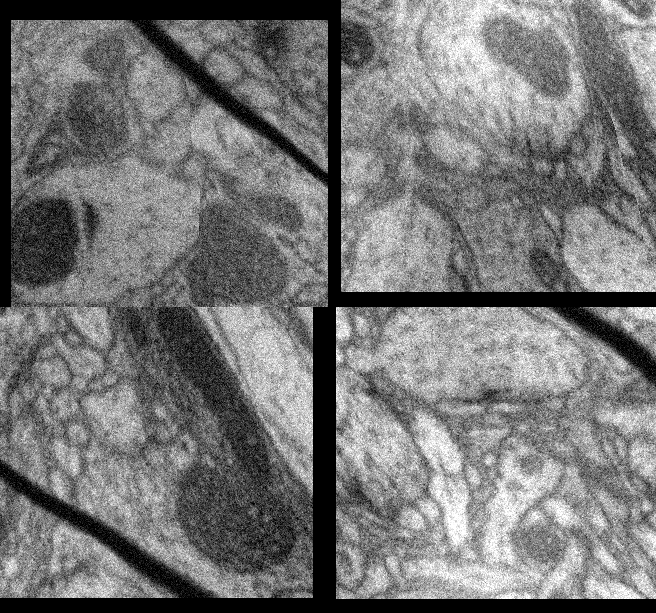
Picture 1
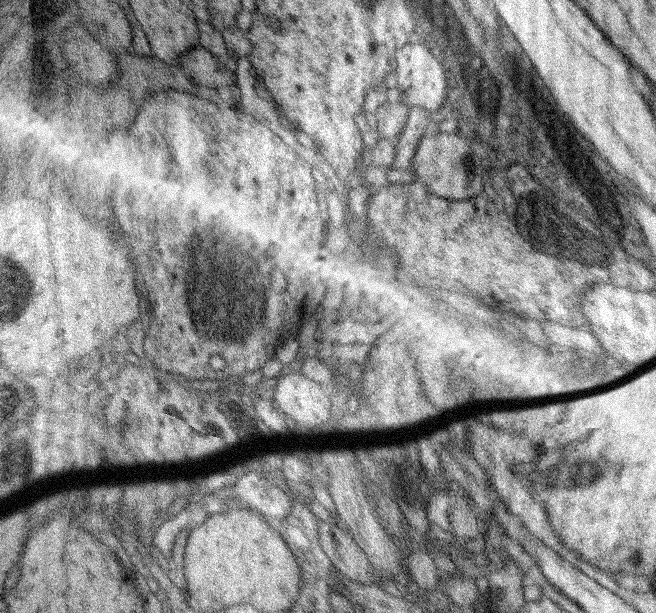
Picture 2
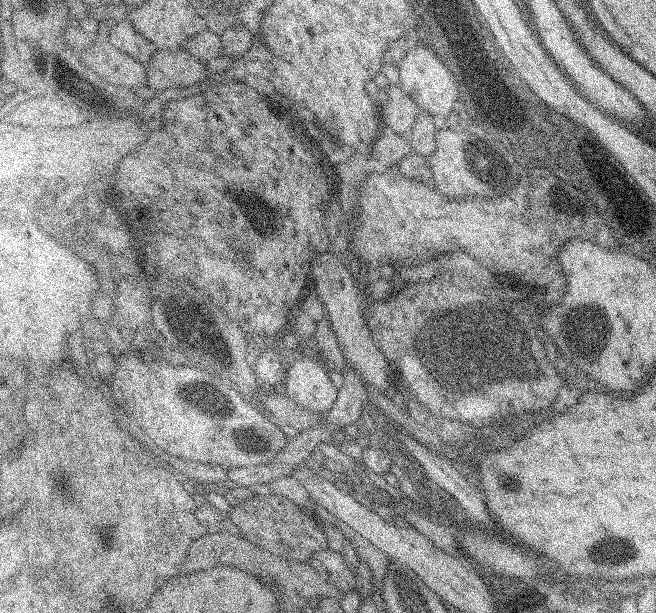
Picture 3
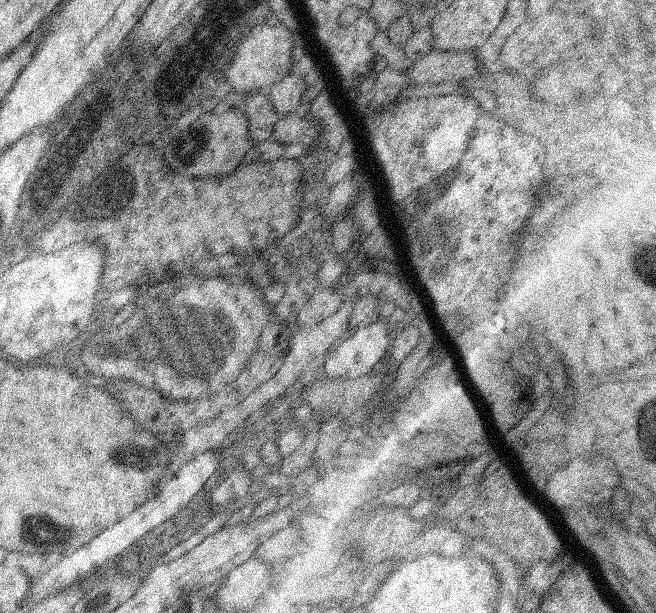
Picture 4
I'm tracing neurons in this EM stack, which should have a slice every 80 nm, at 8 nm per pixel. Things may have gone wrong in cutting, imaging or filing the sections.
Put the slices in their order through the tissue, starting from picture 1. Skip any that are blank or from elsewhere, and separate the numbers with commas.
1, 2, 4, 3

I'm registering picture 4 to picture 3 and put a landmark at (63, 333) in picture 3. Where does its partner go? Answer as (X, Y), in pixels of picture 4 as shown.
(557, 361)

